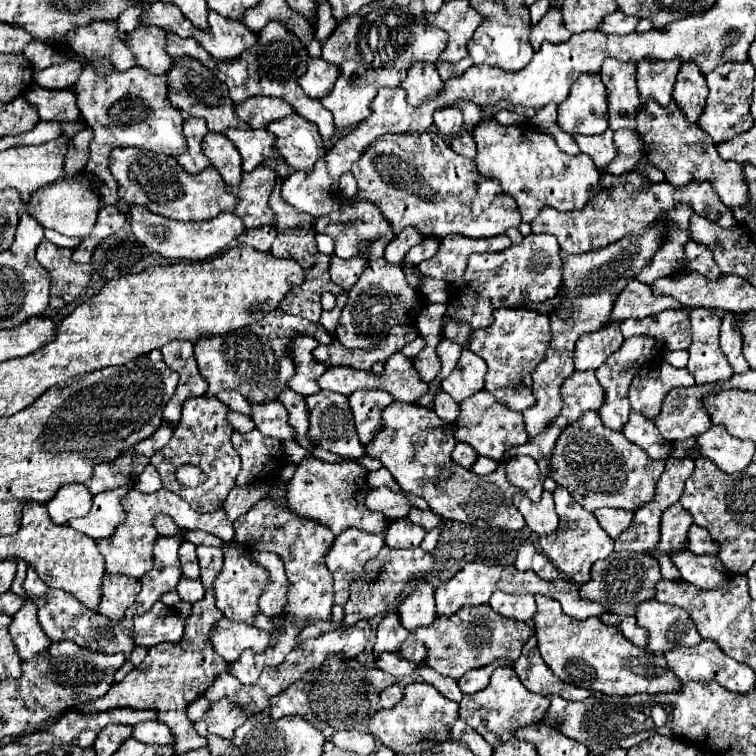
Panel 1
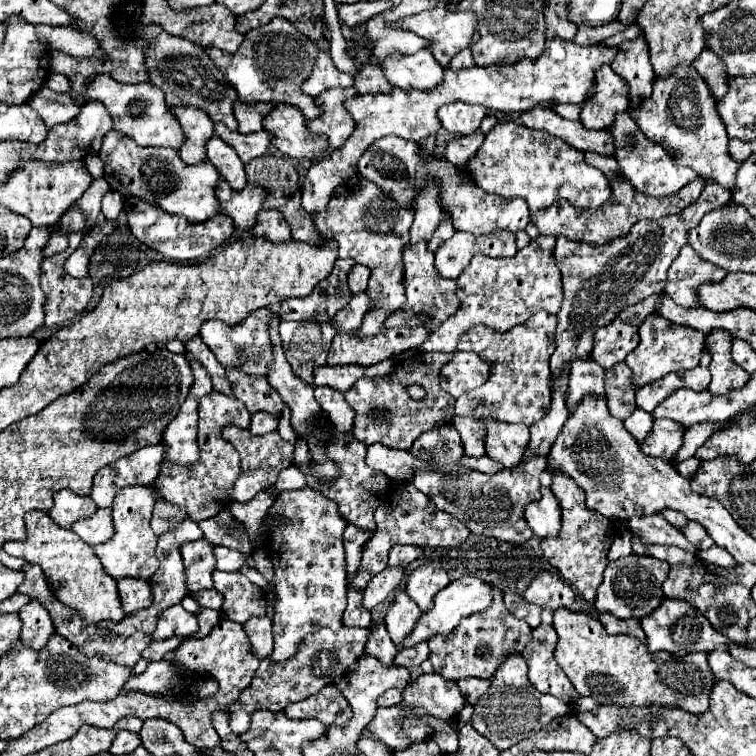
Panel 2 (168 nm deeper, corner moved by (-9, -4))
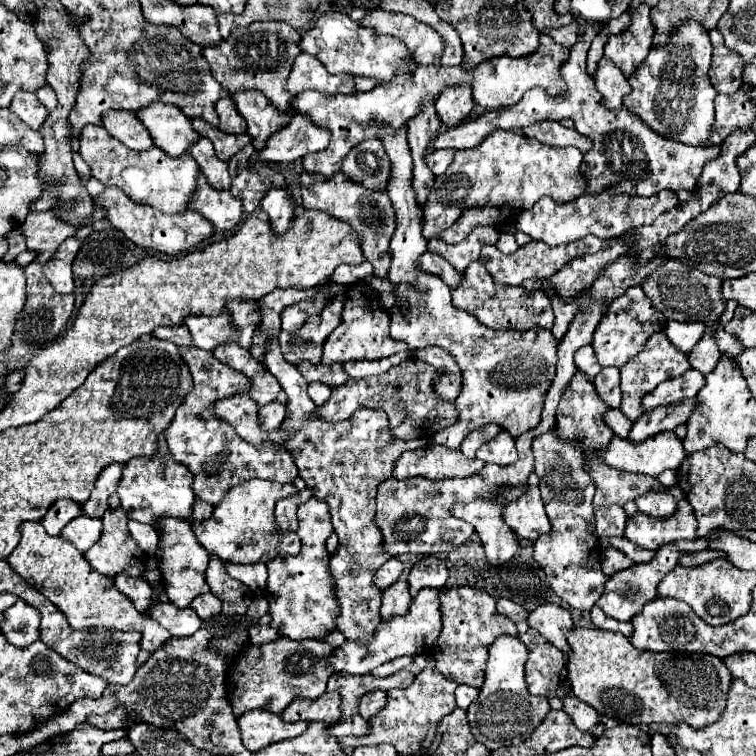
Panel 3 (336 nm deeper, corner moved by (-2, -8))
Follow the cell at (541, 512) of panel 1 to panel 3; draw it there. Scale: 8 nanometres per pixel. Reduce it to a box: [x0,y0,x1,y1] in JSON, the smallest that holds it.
[502,487,550,541]

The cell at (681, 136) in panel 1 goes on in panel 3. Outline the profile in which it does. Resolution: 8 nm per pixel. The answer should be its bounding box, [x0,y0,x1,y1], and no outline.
[624,19,716,145]

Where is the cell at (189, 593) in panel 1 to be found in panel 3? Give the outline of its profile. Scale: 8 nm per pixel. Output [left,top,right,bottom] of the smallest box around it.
[190,593,222,619]

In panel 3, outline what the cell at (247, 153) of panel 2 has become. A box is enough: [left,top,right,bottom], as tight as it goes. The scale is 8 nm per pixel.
[192,119,250,161]

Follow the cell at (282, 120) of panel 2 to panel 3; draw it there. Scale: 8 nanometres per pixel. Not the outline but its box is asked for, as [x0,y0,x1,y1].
[230,89,290,151]

